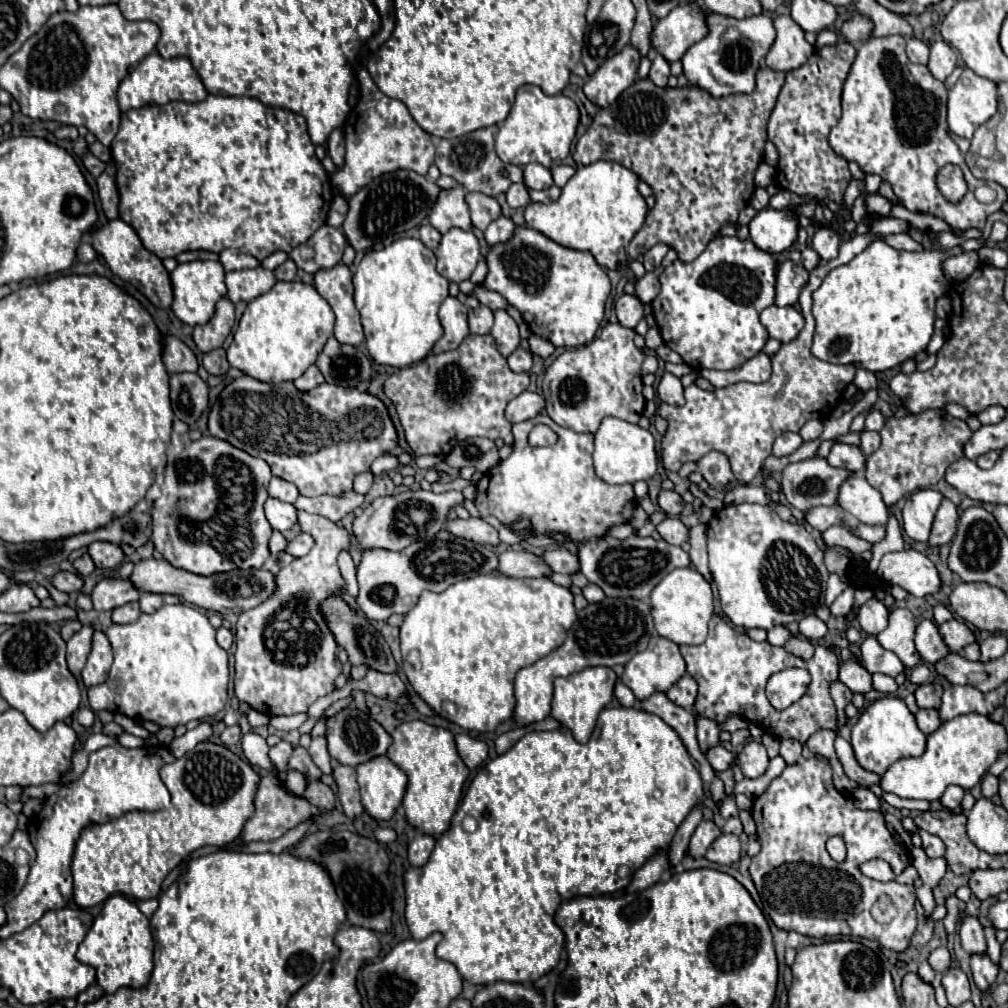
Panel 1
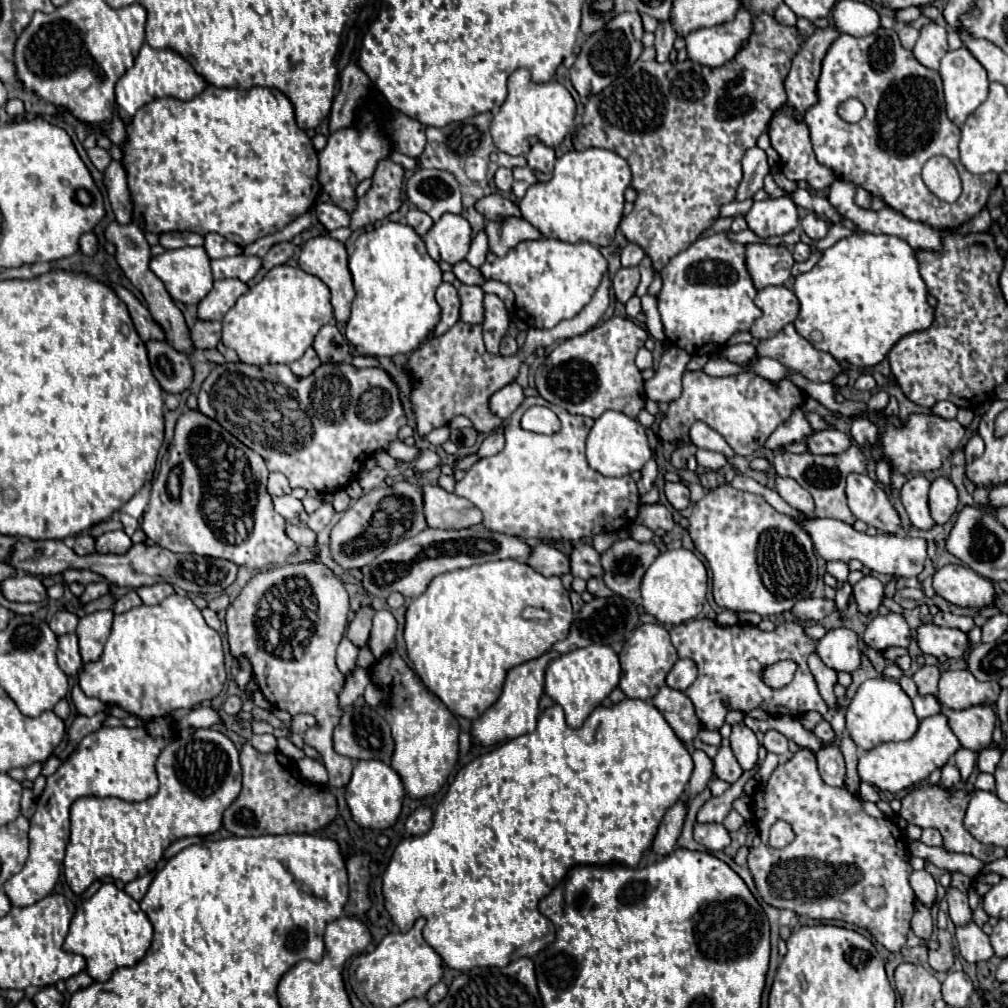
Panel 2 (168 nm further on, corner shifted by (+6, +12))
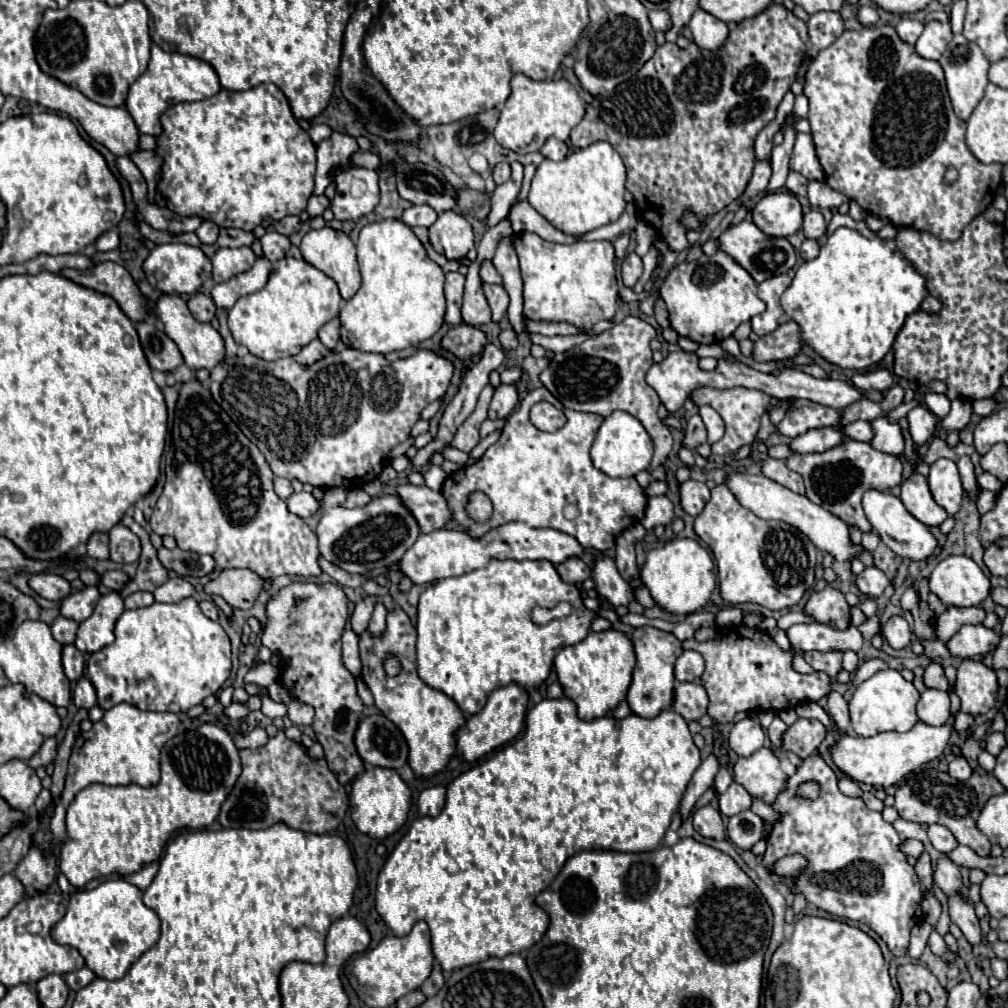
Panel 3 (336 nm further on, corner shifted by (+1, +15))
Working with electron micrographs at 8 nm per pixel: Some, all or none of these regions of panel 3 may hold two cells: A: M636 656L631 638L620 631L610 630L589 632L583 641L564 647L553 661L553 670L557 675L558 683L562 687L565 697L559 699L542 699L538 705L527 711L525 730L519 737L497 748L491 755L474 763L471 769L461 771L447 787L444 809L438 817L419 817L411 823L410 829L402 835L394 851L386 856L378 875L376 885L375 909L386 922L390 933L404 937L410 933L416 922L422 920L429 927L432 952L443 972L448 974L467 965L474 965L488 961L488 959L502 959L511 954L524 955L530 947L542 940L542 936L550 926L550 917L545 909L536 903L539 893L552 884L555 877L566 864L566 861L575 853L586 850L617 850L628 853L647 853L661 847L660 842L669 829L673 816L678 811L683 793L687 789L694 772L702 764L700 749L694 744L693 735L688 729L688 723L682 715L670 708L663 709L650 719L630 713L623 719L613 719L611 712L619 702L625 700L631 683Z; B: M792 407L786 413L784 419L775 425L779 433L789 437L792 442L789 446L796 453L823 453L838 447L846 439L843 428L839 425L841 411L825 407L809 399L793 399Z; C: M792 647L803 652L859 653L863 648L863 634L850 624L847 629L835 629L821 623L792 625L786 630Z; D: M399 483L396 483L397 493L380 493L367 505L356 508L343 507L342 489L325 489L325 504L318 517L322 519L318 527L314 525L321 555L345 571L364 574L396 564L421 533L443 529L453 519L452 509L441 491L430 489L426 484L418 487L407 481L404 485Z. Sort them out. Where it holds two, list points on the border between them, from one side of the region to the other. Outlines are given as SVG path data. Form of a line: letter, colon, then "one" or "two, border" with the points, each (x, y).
A: two, border (565, 697), (574, 703), (576, 715), (580, 719), (588, 721), (609, 715)
B: two, border (840, 428), (837, 426), (810, 428), (798, 434), (793, 440)
C: one
D: two, border (397, 493), (409, 508), (421, 532)

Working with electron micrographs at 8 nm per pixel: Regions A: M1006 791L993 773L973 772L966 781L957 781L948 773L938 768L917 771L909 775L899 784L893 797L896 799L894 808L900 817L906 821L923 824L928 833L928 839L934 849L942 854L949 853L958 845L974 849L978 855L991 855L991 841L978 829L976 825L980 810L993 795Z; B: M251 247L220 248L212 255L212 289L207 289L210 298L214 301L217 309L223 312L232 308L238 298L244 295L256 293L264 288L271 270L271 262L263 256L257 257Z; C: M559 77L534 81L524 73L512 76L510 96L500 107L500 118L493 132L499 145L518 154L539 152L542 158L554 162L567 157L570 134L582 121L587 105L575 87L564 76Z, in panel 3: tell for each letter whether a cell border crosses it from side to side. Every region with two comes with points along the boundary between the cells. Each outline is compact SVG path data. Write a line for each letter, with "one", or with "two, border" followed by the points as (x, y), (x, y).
A: two, border (926, 827), (932, 823), (943, 824), (959, 844)
B: two, border (257, 257), (252, 267), (248, 270), (212, 284)
C: two, border (567, 142), (550, 136), (539, 148), (539, 151)

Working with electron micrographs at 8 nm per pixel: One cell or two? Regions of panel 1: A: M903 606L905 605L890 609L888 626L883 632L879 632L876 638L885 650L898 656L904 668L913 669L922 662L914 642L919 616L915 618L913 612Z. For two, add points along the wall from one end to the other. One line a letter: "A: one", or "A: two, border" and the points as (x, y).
A: one

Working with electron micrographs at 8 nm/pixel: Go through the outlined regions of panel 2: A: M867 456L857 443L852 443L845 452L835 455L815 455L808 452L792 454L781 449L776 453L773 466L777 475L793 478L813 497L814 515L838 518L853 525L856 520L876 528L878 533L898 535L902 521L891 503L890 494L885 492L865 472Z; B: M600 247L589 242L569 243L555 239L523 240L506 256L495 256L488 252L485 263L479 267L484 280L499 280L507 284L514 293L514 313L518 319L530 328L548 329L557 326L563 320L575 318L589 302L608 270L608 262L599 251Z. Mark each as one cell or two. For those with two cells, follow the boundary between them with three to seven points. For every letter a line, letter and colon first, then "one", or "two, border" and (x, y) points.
A: two, border (865, 474), (852, 472), (845, 479), (847, 505), (856, 519)
B: one

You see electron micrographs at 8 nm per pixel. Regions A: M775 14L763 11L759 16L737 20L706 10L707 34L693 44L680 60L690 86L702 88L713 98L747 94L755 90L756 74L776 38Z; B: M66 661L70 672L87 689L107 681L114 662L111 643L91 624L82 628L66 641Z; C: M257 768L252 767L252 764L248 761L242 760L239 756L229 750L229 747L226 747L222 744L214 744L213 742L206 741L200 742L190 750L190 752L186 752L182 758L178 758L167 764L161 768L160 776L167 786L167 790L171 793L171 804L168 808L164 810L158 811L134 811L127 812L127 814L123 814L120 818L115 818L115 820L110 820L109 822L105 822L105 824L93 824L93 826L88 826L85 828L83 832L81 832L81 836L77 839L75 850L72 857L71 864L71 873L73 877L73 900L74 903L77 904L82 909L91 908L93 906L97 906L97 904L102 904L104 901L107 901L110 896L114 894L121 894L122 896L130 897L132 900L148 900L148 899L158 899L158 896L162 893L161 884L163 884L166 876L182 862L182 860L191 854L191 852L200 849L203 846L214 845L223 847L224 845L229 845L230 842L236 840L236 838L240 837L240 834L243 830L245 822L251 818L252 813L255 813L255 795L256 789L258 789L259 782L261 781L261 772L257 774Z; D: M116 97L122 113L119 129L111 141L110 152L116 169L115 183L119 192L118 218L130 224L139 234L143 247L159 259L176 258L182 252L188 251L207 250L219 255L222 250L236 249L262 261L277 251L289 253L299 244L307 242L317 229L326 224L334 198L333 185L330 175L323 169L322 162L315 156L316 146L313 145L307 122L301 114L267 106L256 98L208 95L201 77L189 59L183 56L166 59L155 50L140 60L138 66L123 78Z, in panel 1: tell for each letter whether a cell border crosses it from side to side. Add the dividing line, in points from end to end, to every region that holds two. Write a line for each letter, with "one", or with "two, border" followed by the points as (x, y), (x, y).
A: one
B: two, border (96, 630), (92, 634), (91, 649), (86, 657), (79, 679)
C: one
D: two, border (208, 95), (200, 101), (148, 103), (122, 112)

